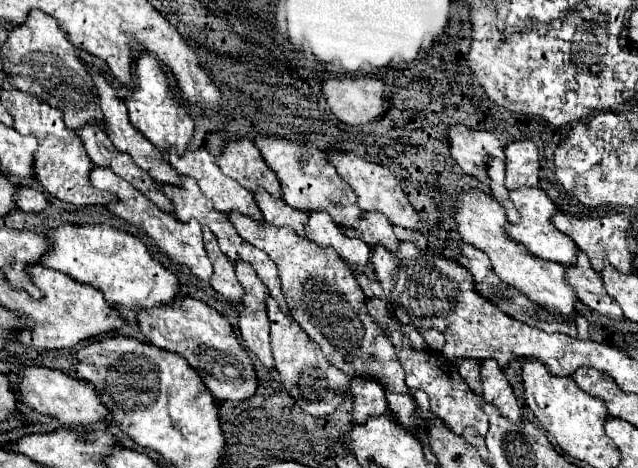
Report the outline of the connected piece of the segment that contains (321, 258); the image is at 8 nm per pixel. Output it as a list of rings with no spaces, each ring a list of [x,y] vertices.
[[[231,212],[229,220],[235,224],[239,236],[263,250],[275,262],[291,318],[309,334],[311,340],[319,344],[325,358],[349,378],[373,376],[381,380],[389,400],[391,416],[415,432],[415,400],[407,390],[405,372],[399,366],[393,344],[379,324],[369,316],[365,294],[361,292],[351,268],[339,258],[335,248],[321,248],[287,226],[277,228],[267,222],[257,222],[249,216],[241,216],[239,212]]]

